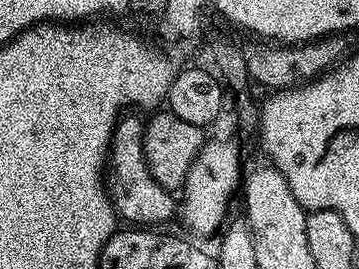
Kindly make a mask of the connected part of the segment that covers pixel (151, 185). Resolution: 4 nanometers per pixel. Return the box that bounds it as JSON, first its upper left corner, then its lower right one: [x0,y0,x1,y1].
[104,114,176,226]

